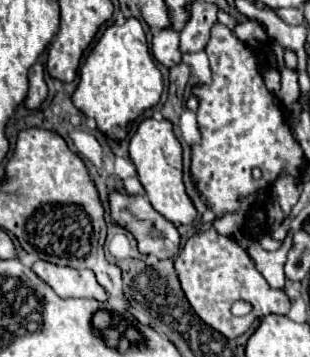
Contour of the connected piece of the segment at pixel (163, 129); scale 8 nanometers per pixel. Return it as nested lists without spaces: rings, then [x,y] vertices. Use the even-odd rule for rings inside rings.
[[[147,118],[139,124],[135,136],[129,142],[129,156],[137,168],[137,176],[145,188],[145,196],[153,208],[173,224],[191,224],[197,218],[197,210],[183,184],[183,158],[181,144],[173,134],[173,126],[167,120]]]

